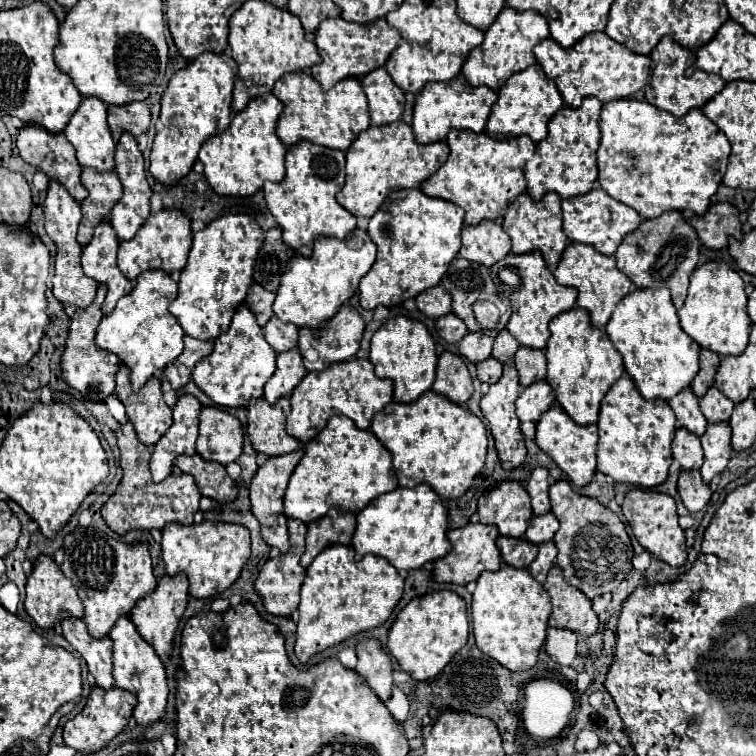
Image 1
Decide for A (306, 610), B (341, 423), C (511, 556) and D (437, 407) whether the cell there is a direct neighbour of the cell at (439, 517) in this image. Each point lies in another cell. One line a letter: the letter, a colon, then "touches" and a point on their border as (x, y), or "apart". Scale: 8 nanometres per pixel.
A: touches (375, 556)
B: touches (376, 497)
C: apart
D: touches (429, 486)

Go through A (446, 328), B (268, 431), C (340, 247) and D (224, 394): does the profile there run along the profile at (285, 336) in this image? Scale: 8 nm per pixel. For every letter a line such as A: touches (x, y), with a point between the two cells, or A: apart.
A: apart
B: apart
C: touches (286, 323)
D: touches (268, 342)

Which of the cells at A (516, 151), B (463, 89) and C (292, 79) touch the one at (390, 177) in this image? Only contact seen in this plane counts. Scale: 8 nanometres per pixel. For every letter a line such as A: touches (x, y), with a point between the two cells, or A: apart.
A: touches (441, 165)
B: touches (421, 143)
C: touches (357, 137)

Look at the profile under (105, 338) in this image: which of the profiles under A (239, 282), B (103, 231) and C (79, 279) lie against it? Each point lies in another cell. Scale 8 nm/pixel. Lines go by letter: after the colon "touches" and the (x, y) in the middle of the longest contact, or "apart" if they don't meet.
A: touches (173, 315)
B: touches (119, 299)
C: apart

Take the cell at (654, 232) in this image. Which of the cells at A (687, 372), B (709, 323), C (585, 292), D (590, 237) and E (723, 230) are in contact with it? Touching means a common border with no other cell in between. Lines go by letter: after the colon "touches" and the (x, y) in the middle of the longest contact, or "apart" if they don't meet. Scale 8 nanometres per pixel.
A: touches (660, 287)
B: touches (687, 289)
C: touches (623, 272)
D: touches (628, 235)
E: touches (695, 232)

